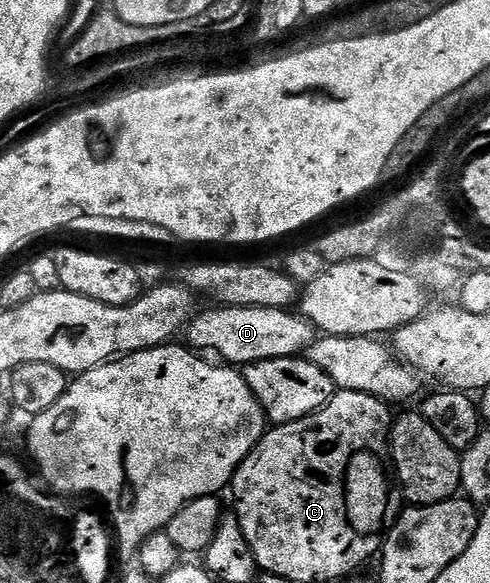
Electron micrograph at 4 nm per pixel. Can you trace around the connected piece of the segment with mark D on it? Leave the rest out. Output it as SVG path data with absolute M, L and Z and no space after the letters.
M222 306L195 313L188 323L189 345L195 351L211 350L223 363L245 368L251 362L293 358L312 345L316 337L314 326L301 313L287 308L260 308L259 306Z

